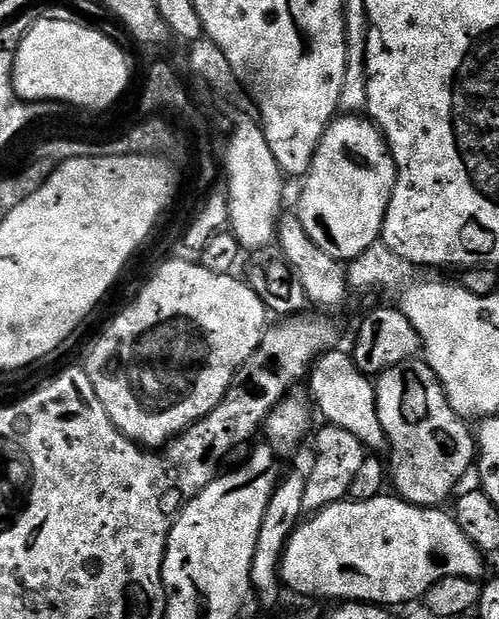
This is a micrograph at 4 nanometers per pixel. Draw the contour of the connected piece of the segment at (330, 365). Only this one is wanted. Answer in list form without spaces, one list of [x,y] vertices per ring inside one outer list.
[[[341,352],[325,353],[322,357],[317,358],[317,364],[313,366],[307,378],[307,386],[309,385],[310,389],[308,392],[320,416],[322,413],[328,424],[343,427],[343,431],[351,431],[351,435],[355,435],[365,444],[366,450],[388,450],[389,440],[383,431],[383,423],[379,423],[377,391],[374,382],[370,374],[359,371],[359,367],[353,362],[348,352]]]

